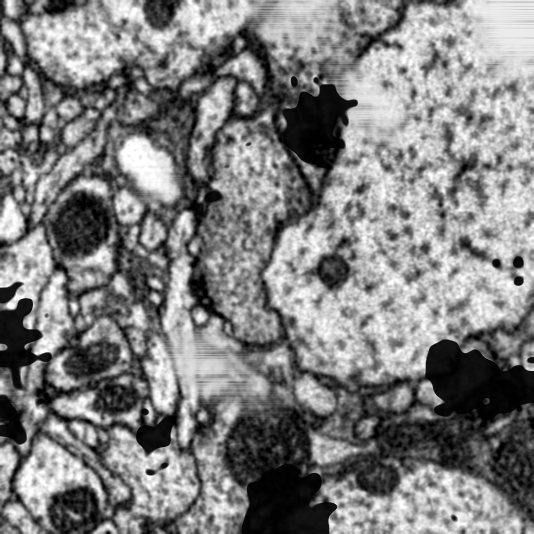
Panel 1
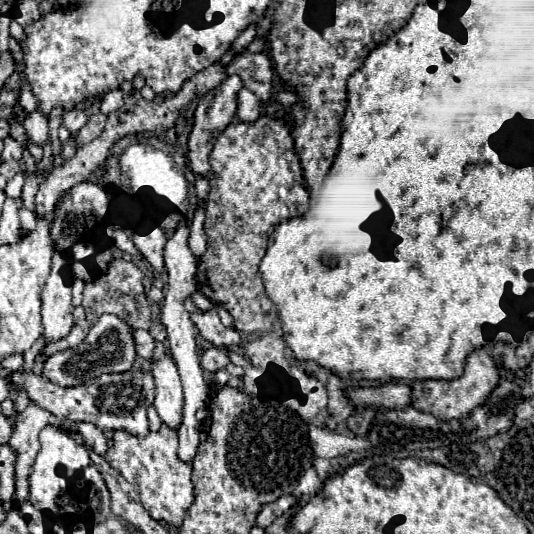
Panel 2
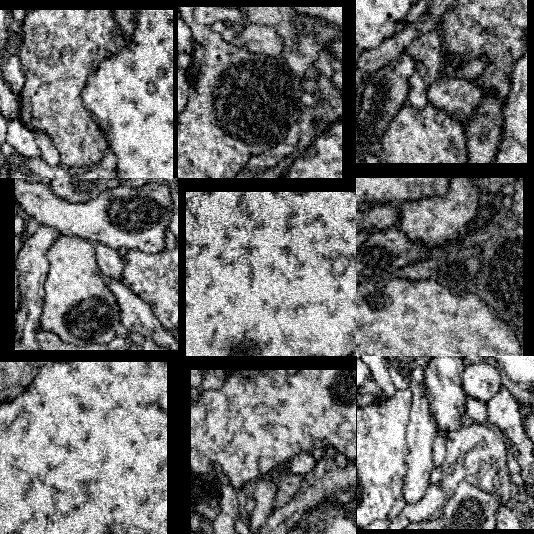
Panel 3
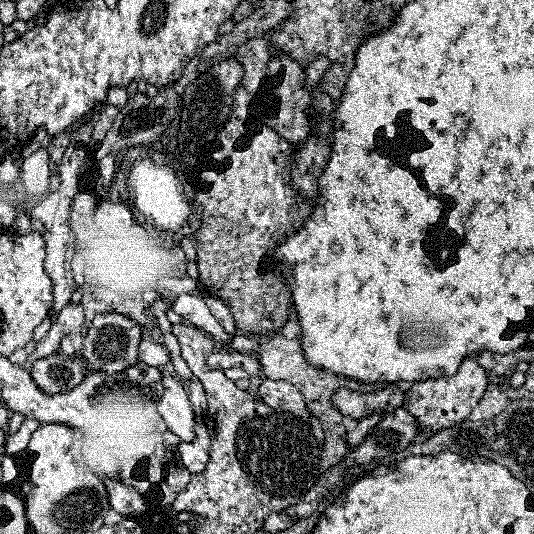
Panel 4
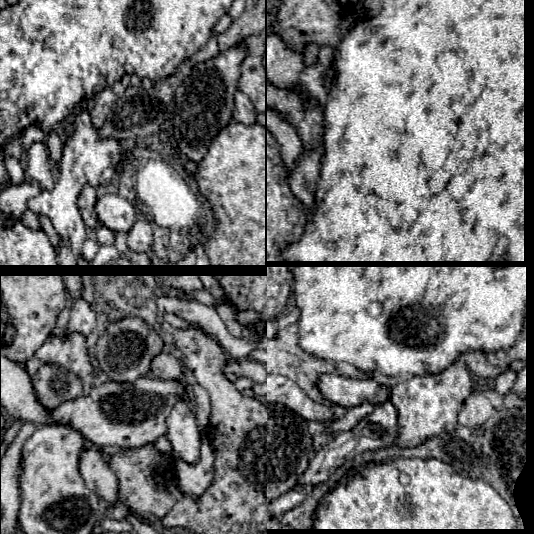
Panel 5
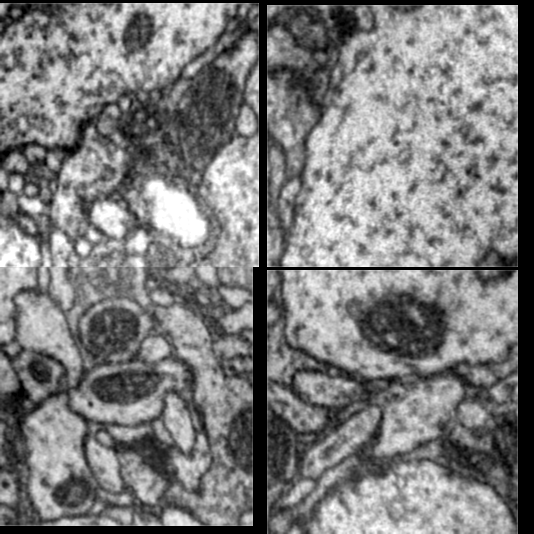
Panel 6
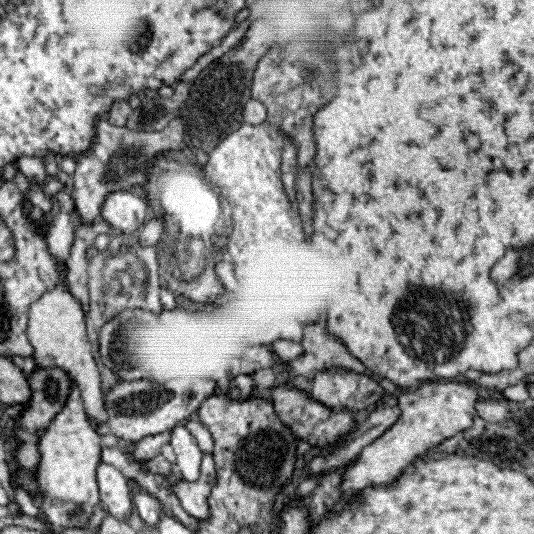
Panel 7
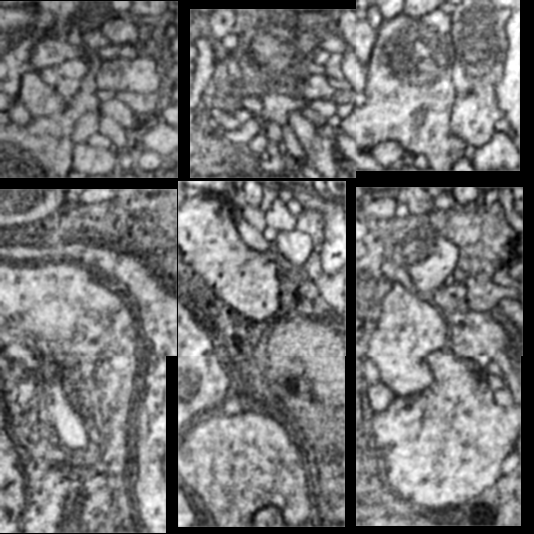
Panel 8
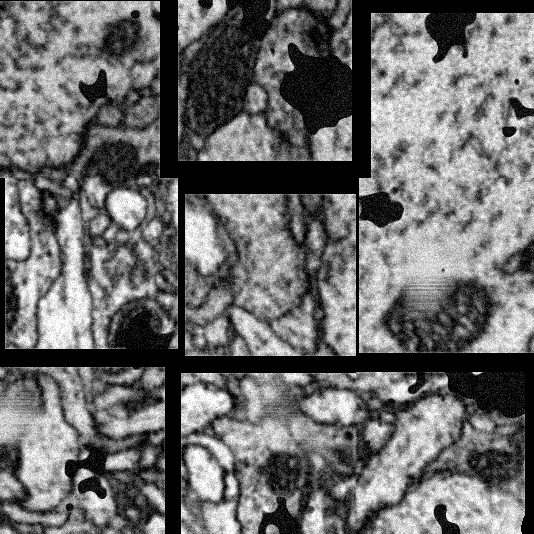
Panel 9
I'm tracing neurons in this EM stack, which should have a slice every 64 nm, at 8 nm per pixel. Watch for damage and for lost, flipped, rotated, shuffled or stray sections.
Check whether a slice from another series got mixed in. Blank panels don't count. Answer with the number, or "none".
8

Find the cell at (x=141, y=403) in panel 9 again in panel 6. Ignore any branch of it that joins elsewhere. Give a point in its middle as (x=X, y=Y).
(x=129, y=394)

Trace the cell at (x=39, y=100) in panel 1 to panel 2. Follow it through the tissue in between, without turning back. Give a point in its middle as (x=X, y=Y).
(x=37, y=127)

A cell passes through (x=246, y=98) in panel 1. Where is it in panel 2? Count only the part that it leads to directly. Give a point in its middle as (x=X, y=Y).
(x=250, y=107)

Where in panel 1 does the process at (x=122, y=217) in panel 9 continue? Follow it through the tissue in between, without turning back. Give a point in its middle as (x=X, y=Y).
(x=129, y=208)

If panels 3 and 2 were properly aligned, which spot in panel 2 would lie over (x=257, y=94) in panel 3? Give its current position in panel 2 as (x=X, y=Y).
(x=270, y=441)

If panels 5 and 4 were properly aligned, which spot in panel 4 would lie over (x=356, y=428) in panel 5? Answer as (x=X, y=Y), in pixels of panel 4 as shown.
(x=364, y=440)

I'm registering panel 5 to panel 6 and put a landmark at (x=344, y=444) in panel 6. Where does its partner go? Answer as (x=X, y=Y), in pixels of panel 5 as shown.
(x=358, y=442)

